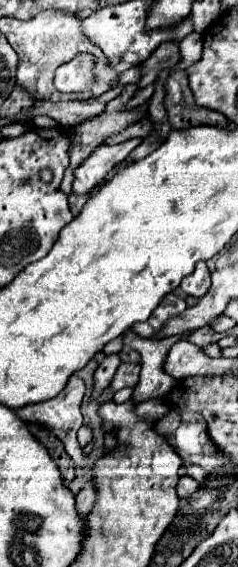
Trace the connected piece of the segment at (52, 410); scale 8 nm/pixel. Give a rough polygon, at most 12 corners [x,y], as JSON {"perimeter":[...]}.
{"perimeter":[[72,375],[52,399],[18,415],[58,435],[76,465],[88,463],[76,433],[84,381]]}

